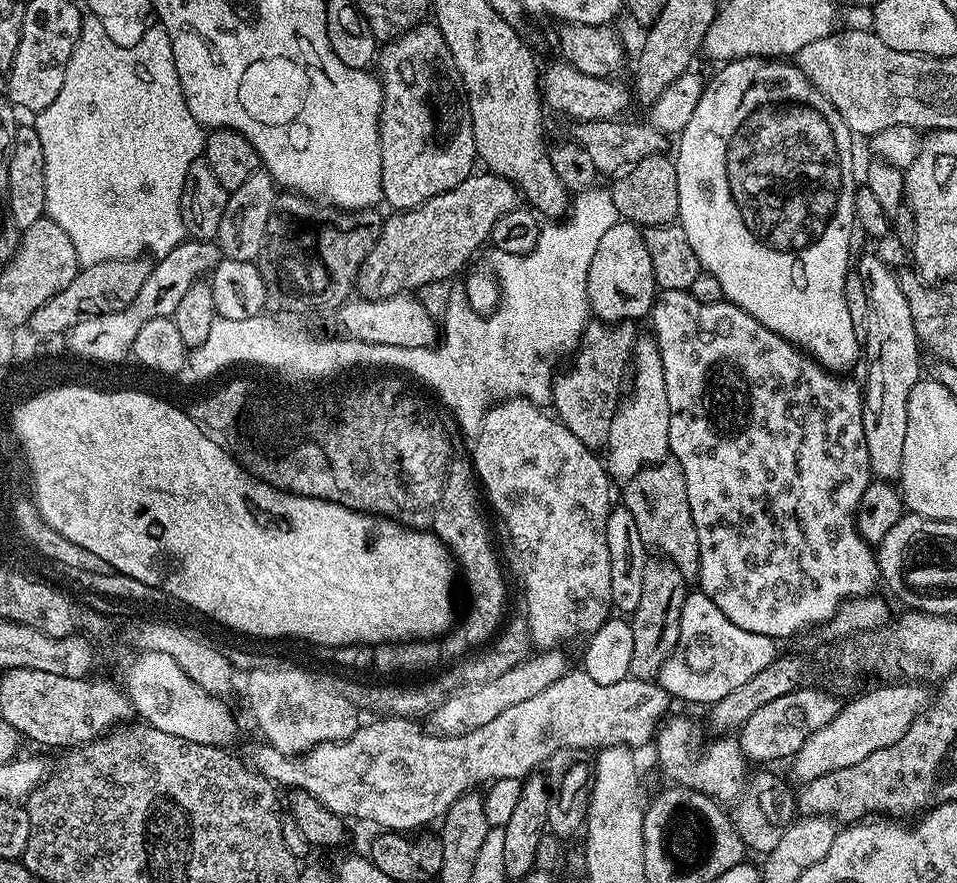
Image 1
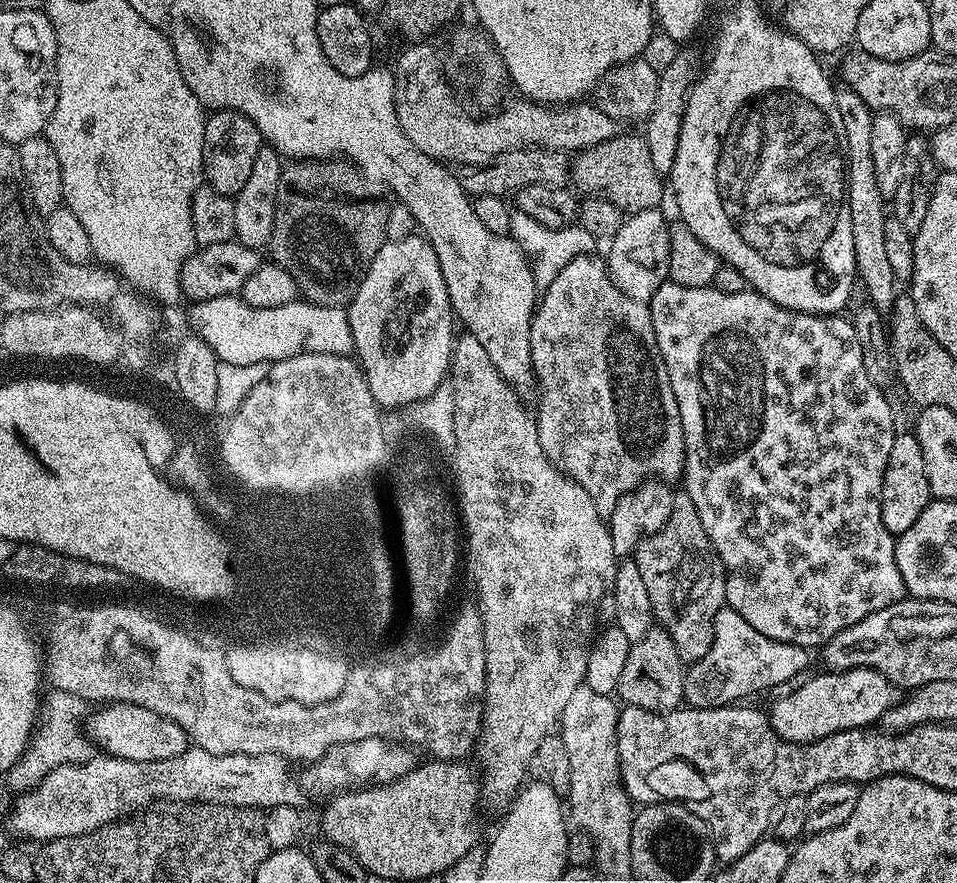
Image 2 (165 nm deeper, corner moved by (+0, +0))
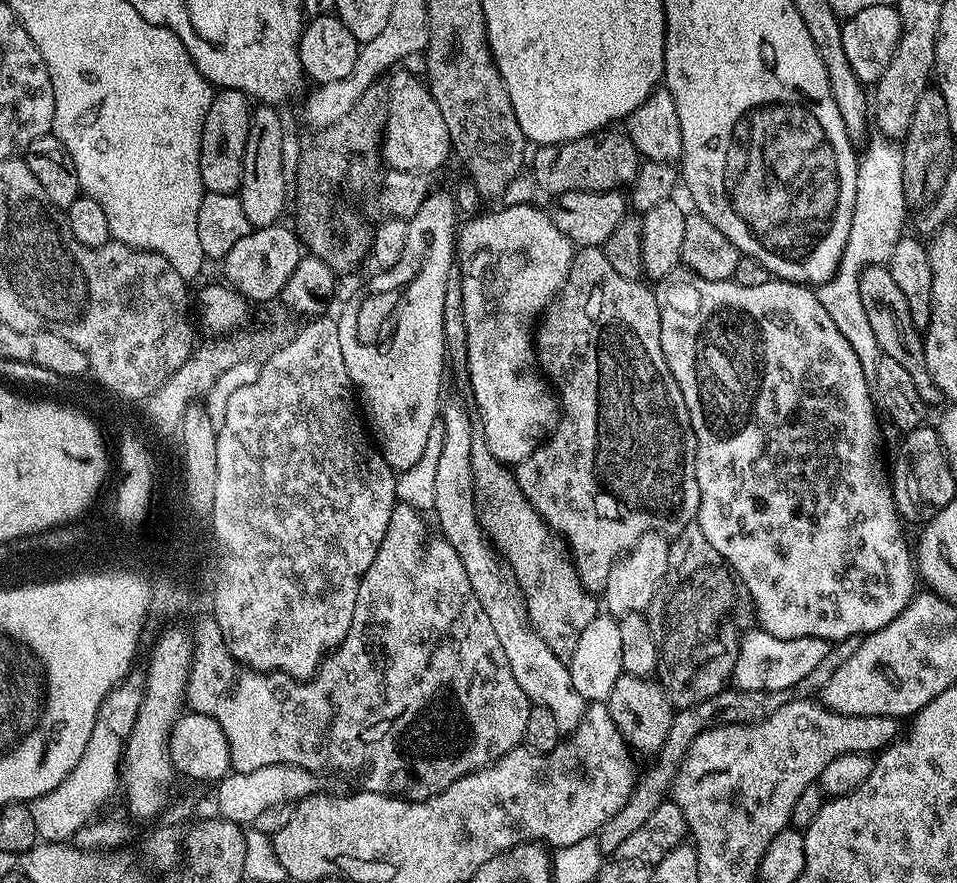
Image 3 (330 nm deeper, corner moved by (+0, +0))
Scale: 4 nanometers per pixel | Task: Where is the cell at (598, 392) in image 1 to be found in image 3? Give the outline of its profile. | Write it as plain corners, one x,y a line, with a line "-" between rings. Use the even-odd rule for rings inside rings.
603,247
581,248
572,257
570,274
567,282
564,283
564,289
544,309
542,319
534,332
536,363
540,365
541,373
554,389
560,401
562,415
555,432
551,433
548,439
534,450
534,454
530,454
530,458
515,465
514,475
522,494
530,502
530,506
534,506
536,513
546,521
549,528
566,541
566,547
573,564
576,565
576,573
582,586
587,592
593,594
603,593
606,578
610,578
612,567
643,536
651,532
663,532
665,536
675,538
695,521
700,509
700,491
696,477
696,435
692,429
690,414
686,410
686,398
682,398
682,390
678,382
674,382
674,374
670,374
666,354
662,354
660,311
655,291
647,286
649,287
647,283
640,280
622,278
622,274
618,274
618,270
610,266
610,258
606,258

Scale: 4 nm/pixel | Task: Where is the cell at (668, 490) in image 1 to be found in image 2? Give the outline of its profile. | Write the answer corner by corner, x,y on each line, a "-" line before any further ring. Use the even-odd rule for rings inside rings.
673,491
671,520
663,532
641,540
634,559
646,585
655,623
673,640
682,661
702,659
714,638
714,614
726,604
726,573
688,492

